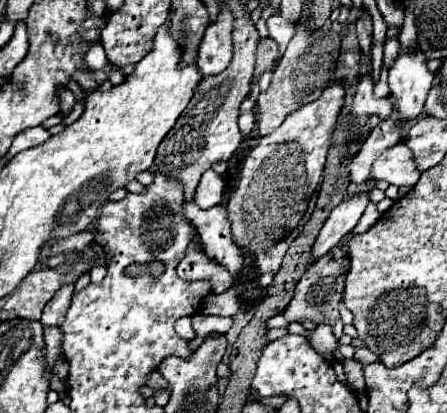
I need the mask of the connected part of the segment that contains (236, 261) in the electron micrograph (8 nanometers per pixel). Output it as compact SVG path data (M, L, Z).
M190 202L182 205L182 214L198 228L206 254L218 260L234 278L238 278L238 274L246 268L248 256L232 240L226 206L202 210L196 202Z

